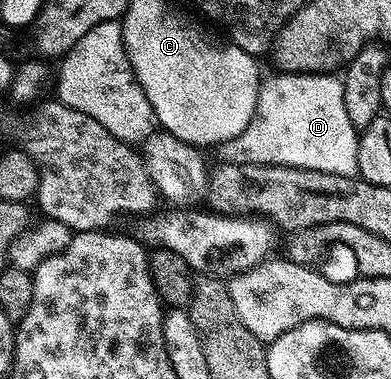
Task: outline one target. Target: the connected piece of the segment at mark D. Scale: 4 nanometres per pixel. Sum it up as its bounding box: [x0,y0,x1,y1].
[215,73,359,176]

